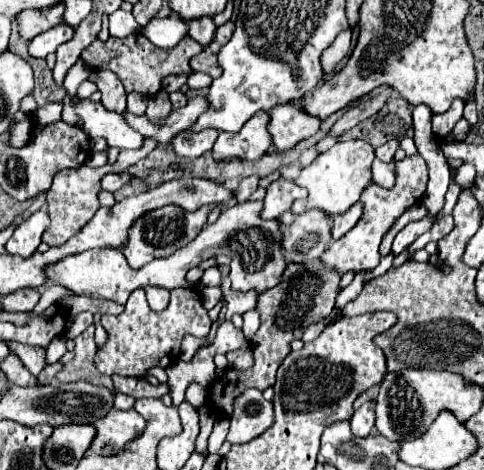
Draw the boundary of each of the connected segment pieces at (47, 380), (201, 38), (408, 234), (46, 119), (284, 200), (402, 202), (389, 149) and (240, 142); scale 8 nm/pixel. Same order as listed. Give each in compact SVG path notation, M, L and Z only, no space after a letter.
M60 362L48 365L38 376L37 379L43 385L49 385L53 380L56 373L58 373L63 368Z
M199 17L189 21L189 37L199 41L203 47L209 45L209 41L213 39L213 33L215 33L215 23L211 21L211 17Z
M425 217L425 219L419 219L419 221L411 221L407 223L395 237L393 241L393 253L401 253L403 249L407 249L419 235L423 235L425 231L429 231L433 225L433 219L431 217Z
M49 103L45 107L39 107L35 111L35 117L39 123L55 123L61 121L61 111L63 111L63 103Z
M279 177L267 187L267 197L263 199L263 219L277 219L291 209L295 199L303 199L305 195L307 191L303 191L303 187L299 187L295 181Z
M405 157L403 161L395 161L395 185L385 189L377 183L369 183L367 189L361 195L361 203L365 205L363 209L363 217L359 219L359 223L345 233L341 239L333 241L331 247L321 255L321 261L331 267L337 269L341 273L345 271L363 271L363 269L373 269L379 265L381 261L381 253L379 253L379 245L383 235L391 229L391 225L397 221L397 217L413 203L419 203L425 195L427 189L427 163L419 157Z
M389 141L389 143L381 145L381 147L377 147L377 149L375 149L375 155L377 155L377 159L381 159L381 161L385 161L385 163L391 163L397 147L399 147L399 141Z
M259 111L255 113L241 131L237 133L227 133L221 131L215 145L213 145L213 155L217 159L223 157L241 157L241 159L259 159L263 153L271 149L271 133L269 133L269 113Z

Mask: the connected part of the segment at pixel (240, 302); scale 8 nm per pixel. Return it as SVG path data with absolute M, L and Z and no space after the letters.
M225 289L225 295L227 295L227 299L229 299L227 319L231 319L235 313L245 313L245 311L253 309L255 303L257 303L257 295L251 295L251 291L239 293L239 291L229 291L229 289Z

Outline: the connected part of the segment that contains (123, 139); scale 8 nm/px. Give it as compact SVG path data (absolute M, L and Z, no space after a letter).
M75 97L73 99L75 113L83 121L83 131L95 139L95 137L105 137L109 147L117 149L137 149L143 143L143 135L133 131L121 117L121 113L107 111L103 103L95 103L91 99Z

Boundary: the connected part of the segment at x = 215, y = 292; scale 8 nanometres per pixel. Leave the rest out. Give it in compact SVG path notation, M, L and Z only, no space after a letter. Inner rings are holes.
M205 287L202 290L201 297L203 299L203 306L210 311L222 298L222 291L218 287Z

